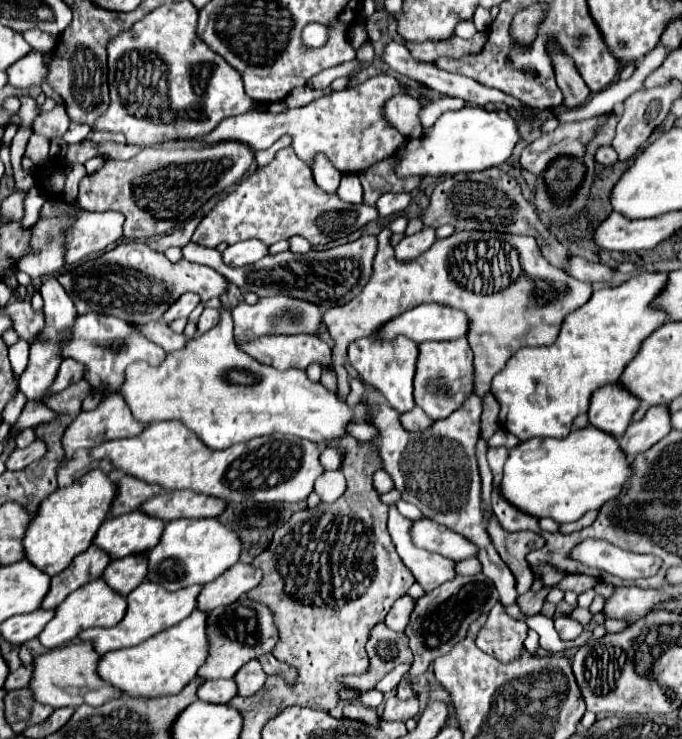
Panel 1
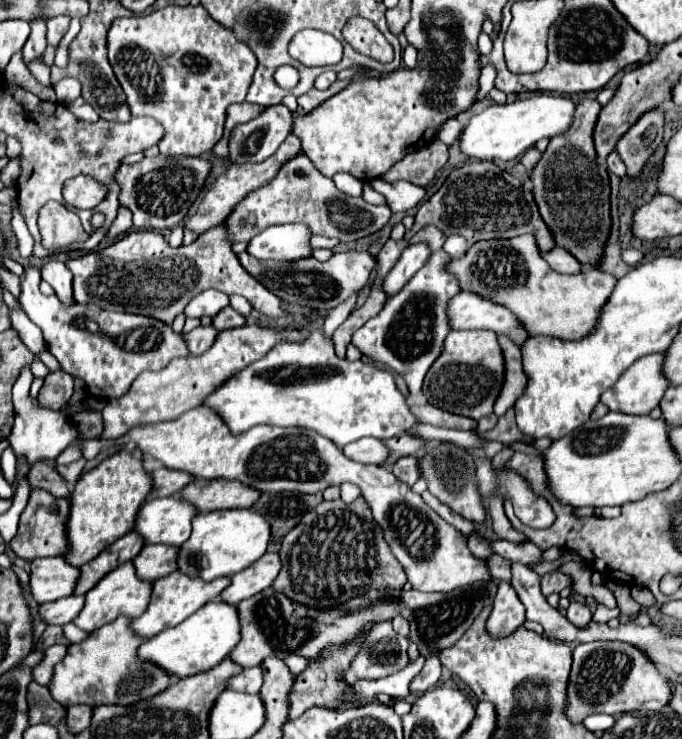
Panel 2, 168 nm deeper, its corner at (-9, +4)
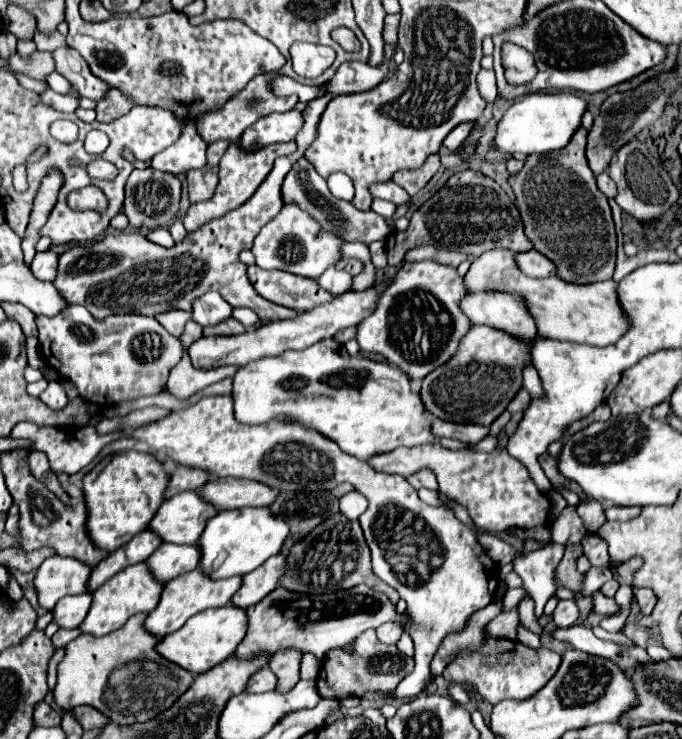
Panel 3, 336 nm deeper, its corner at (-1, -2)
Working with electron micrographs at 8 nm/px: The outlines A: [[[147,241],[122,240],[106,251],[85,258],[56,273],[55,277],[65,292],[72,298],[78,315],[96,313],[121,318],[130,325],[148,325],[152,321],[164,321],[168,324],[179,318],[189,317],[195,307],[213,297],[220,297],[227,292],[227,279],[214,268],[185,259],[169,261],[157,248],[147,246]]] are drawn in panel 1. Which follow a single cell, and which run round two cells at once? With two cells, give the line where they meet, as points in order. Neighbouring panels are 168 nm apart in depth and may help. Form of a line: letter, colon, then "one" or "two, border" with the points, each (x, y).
A: two, border (203, 301), (193, 291), (183, 293), (164, 312), (162, 320)

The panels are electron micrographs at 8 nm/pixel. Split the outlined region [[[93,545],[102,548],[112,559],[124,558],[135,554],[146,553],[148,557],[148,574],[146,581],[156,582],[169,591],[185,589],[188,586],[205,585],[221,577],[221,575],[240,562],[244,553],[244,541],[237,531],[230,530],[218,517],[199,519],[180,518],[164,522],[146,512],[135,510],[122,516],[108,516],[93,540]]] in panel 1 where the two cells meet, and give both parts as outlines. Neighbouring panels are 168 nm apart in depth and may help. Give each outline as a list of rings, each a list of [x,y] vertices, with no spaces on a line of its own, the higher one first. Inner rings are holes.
[[[135,510],[122,516],[108,516],[93,540],[93,545],[102,548],[112,559],[124,558],[135,554],[148,553],[160,542],[166,523],[161,518]]]
[[[218,517],[199,519],[180,518],[166,522],[160,542],[146,553],[148,574],[146,581],[156,582],[169,591],[188,586],[205,585],[240,562],[244,541],[237,531],[230,530]]]

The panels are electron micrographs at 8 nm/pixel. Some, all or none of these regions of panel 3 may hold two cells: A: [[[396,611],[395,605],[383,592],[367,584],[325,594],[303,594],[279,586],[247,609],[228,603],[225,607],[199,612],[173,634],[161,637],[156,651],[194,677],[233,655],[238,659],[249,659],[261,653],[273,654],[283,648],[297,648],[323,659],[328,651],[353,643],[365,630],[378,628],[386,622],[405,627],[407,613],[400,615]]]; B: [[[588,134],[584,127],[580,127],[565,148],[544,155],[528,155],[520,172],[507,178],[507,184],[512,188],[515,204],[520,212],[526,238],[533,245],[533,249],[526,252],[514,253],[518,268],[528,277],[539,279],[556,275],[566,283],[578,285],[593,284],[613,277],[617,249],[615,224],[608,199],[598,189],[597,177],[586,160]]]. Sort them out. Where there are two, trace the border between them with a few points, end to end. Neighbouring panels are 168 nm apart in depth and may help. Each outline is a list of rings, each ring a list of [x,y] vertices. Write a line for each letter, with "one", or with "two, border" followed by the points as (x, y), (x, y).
A: two, border (246, 609), (247, 627), (243, 638), (234, 650), (235, 654)
B: two, border (533, 249), (543, 253), (551, 261), (556, 274)

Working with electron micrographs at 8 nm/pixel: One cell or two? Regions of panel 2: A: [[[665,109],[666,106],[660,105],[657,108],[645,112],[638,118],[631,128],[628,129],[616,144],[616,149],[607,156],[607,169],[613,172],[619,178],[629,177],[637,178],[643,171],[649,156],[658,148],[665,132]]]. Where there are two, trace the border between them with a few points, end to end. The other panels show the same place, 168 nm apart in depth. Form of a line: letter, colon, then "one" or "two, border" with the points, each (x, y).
A: two, border (615, 151), (621, 157), (628, 175)

